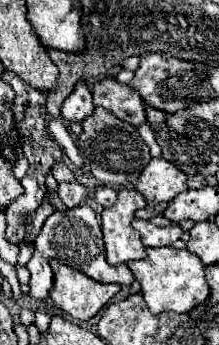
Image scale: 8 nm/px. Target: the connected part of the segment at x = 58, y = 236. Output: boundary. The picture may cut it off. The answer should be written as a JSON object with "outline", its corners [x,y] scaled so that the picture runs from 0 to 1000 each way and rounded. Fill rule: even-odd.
{"outline":[[[352,597],[352,603],[306,609],[306,614],[242,614],[205,638],[178,684],[160,690],[160,730],[151,730],[151,748],[123,765],[123,783],[142,788],[132,858],[178,870],[178,875],[205,875],[224,864],[224,841],[242,829],[242,788],[233,771],[224,771],[233,748],[397,794],[406,806],[425,806],[443,817],[489,817],[489,823],[534,817],[534,823],[562,823],[562,829],[598,829],[607,812],[616,812],[571,765],[553,765],[553,771],[489,765],[452,638],[406,597]]]}

